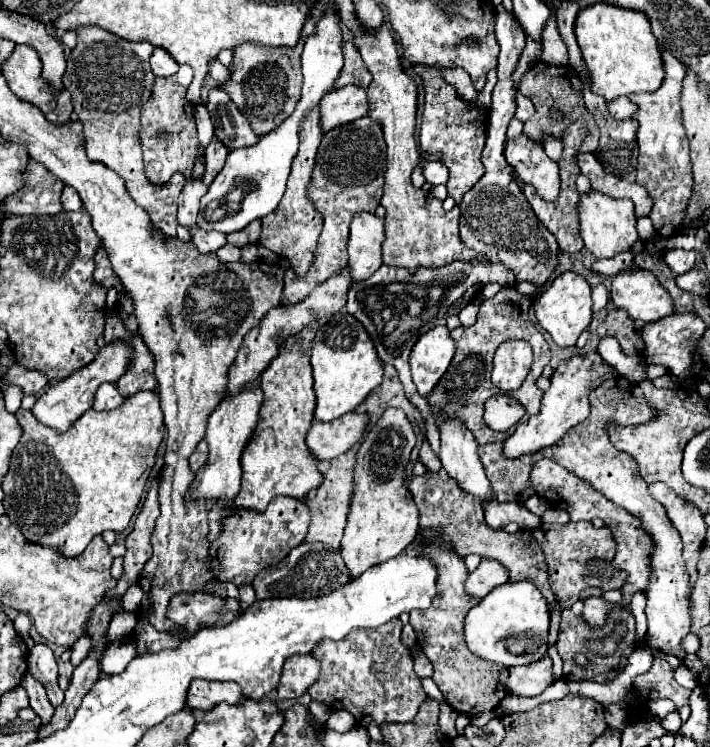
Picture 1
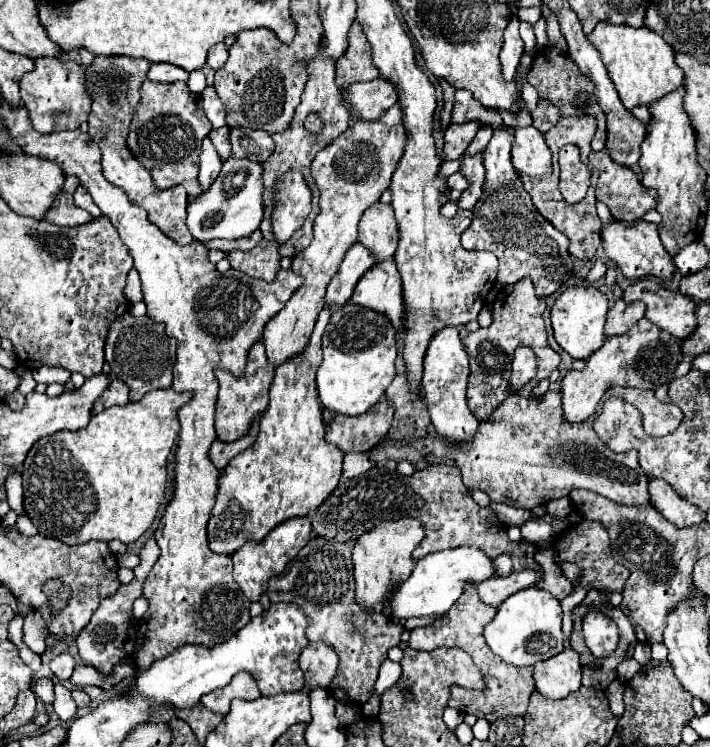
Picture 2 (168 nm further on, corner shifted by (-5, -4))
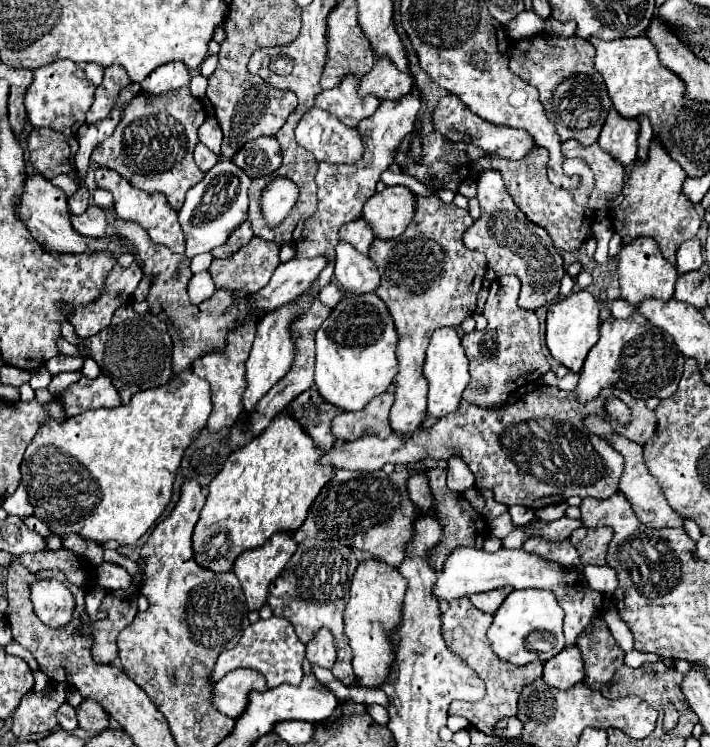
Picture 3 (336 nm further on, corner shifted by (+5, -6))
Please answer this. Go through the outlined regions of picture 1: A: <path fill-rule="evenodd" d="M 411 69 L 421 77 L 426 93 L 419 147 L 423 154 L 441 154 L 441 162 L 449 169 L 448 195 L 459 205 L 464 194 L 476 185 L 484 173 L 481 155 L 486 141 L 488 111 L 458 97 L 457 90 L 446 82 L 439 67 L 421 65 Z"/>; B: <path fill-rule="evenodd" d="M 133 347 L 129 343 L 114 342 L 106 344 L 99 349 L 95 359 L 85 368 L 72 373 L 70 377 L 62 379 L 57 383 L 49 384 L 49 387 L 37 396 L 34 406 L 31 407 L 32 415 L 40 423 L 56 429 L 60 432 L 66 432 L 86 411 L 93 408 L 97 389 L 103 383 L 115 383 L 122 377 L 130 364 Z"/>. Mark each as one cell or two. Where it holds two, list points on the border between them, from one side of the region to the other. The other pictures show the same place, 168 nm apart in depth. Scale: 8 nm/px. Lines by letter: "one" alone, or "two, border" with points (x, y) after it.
A: one
B: one

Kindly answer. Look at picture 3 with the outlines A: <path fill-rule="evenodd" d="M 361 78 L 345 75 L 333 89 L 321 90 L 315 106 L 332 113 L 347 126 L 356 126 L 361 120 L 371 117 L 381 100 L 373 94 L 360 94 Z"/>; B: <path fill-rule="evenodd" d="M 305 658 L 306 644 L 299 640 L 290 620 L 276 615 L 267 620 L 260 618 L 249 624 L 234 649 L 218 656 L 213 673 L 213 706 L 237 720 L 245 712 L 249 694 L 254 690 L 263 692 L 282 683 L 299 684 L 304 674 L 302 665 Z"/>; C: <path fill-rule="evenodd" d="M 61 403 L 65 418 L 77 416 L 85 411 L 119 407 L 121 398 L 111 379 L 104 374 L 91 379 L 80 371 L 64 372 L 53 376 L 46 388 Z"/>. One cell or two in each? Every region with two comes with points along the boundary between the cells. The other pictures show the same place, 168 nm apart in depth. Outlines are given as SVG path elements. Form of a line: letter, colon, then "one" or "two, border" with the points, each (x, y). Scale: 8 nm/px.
A: one
B: two, border (214, 682), (229, 670), (245, 667), (260, 672), (264, 676), (268, 687)
C: two, border (83, 377), (69, 384), (57, 398)

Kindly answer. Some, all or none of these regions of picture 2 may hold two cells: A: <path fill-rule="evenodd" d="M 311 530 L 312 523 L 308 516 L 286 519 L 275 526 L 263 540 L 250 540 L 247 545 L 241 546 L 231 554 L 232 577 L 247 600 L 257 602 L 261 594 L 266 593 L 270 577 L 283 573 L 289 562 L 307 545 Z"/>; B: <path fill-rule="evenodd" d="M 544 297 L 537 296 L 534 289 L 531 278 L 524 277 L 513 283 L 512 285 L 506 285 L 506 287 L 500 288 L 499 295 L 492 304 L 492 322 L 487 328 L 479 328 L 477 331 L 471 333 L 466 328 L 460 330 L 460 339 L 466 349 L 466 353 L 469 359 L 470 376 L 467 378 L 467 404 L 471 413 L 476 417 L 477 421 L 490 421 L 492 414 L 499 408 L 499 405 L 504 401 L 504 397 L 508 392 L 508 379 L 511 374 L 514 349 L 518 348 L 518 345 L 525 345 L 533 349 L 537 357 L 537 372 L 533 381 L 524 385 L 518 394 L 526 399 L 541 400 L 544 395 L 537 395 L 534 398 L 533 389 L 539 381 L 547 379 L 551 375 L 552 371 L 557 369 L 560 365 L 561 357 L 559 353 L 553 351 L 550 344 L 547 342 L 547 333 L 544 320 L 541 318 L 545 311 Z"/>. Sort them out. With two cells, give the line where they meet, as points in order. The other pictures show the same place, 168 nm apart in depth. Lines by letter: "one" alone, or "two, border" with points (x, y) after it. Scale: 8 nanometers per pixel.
A: one
B: one

